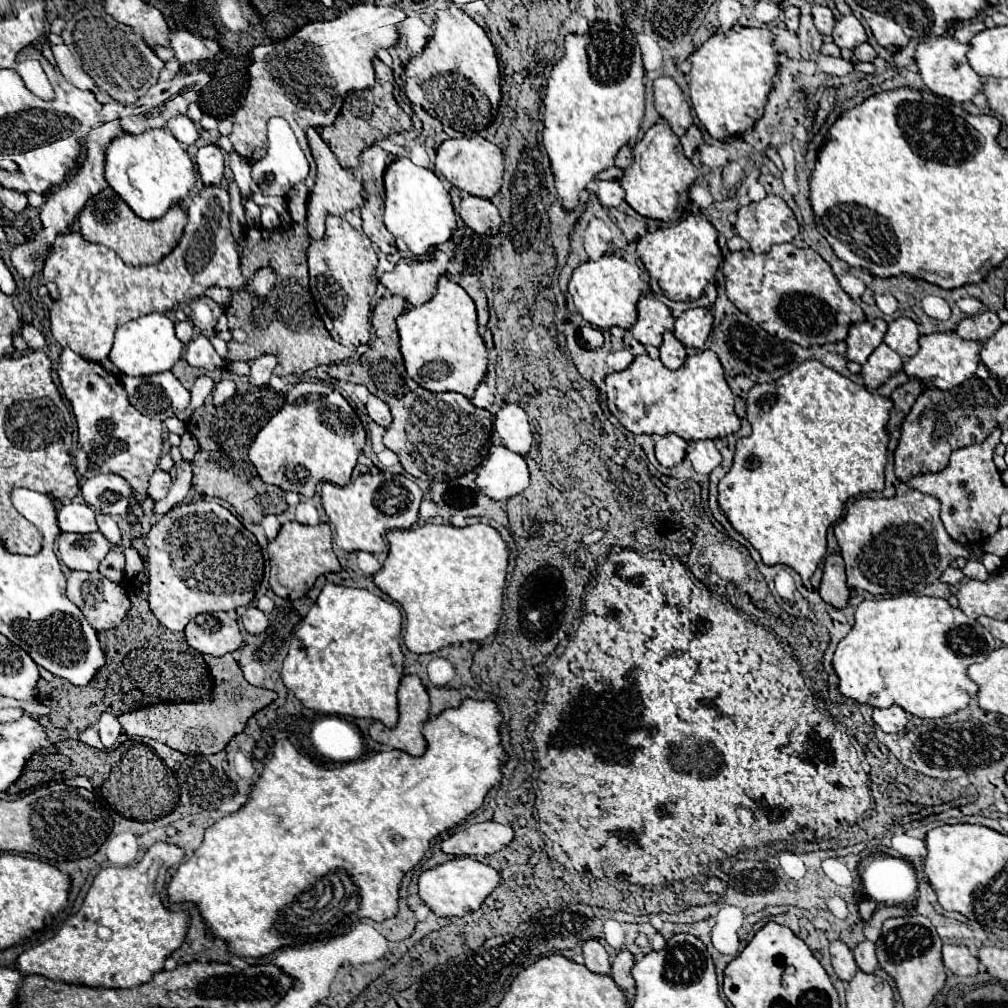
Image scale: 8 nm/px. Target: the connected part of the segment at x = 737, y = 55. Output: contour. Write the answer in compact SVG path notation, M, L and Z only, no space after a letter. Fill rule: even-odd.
M733 25L727 33L715 33L707 43L703 43L691 55L689 89L693 109L713 139L725 139L731 135L741 135L763 117L769 91L773 87L773 75L777 73L777 63L759 63L759 27Z

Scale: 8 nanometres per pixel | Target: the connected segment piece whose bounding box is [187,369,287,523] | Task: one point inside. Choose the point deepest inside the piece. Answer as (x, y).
(221, 468)

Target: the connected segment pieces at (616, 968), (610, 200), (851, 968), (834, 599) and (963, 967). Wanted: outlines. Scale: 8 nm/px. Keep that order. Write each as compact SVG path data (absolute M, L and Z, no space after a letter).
M619 951L615 957L613 957L613 963L611 963L611 977L613 981L617 983L617 987L621 991L627 991L635 985L633 977L631 977L631 967L633 967L633 955L629 951Z
M597 181L597 187L599 187L597 197L603 207L619 207L621 205L625 191L619 185L619 181Z
M841 941L831 943L831 965L841 981L851 981L851 977L857 973L857 963L853 959L853 953Z
M841 555L825 557L825 569L823 569L819 595L825 603L833 605L835 609L845 609L849 601L849 587L845 581L845 567L843 567Z
M943 945L943 963L951 973L961 977L977 975L979 971L979 959L965 945Z

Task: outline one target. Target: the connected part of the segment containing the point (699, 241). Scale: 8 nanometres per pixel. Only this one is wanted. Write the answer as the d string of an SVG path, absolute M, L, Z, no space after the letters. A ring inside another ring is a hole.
M689 215L673 227L657 229L637 241L637 253L649 271L651 289L673 301L695 301L703 295L707 283L715 279L721 263L717 229L703 215Z

